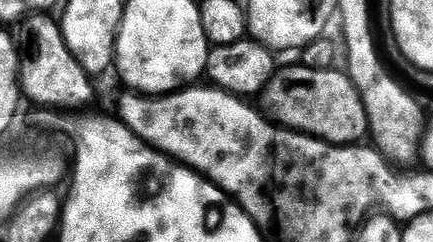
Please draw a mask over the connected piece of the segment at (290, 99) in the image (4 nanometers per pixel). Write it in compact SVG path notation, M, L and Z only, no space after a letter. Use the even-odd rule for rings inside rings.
M281 66L275 78L268 83L268 90L263 92L262 100L268 108L267 114L279 126L289 131L298 131L301 135L313 135L324 143L337 145L356 145L360 138L368 135L366 105L352 84L352 78L343 70L306 69Z

